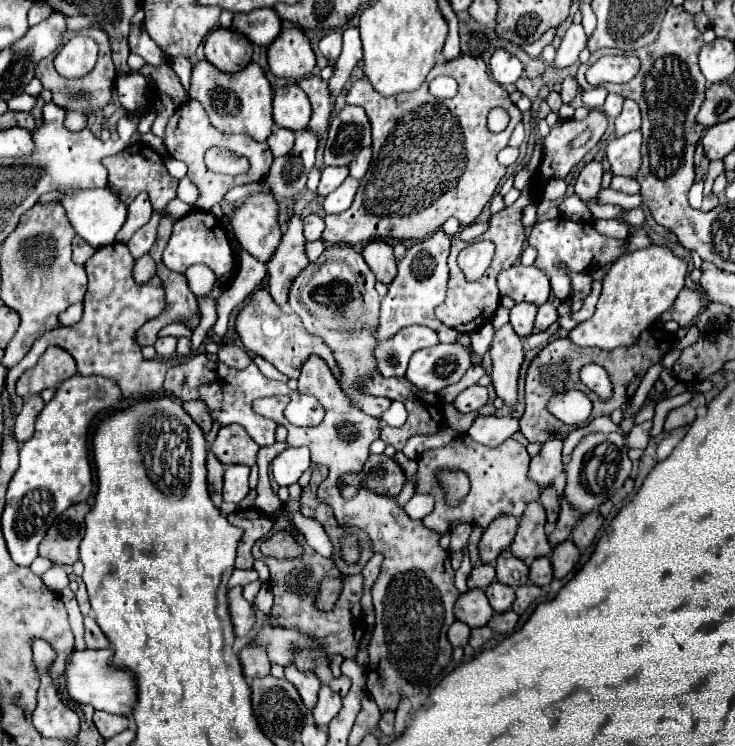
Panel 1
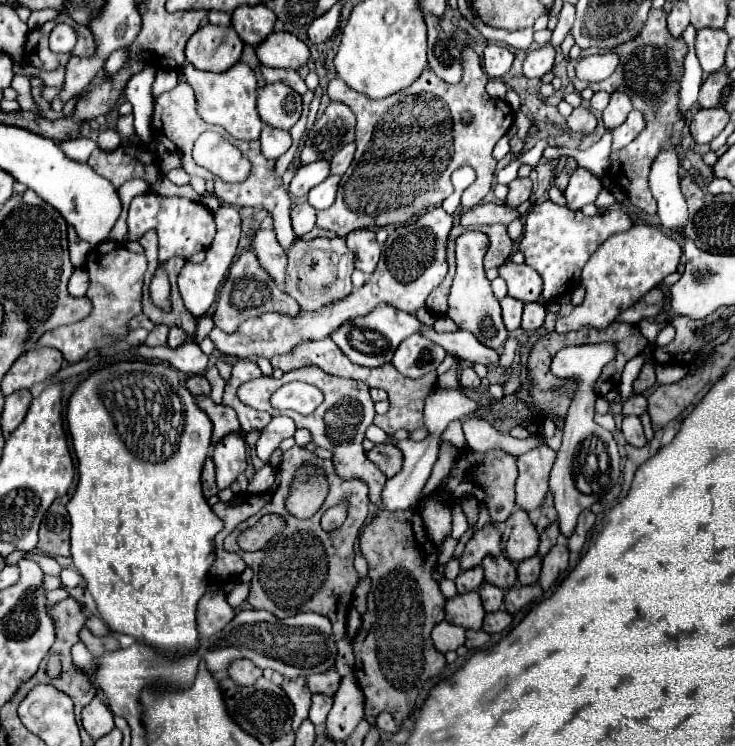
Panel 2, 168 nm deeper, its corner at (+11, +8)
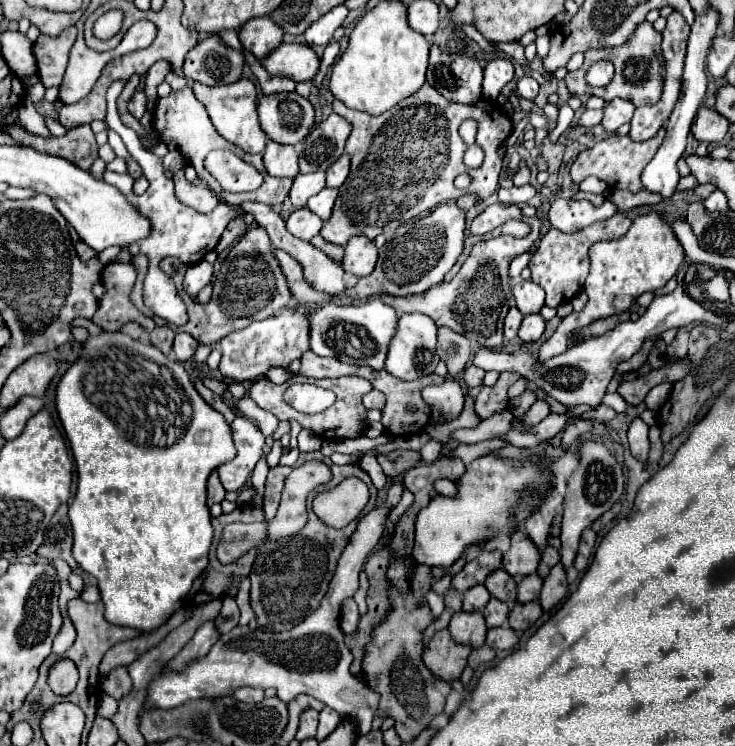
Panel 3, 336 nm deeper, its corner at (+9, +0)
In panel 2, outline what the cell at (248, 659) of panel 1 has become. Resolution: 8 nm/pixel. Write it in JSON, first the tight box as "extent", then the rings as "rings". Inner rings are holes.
{"extent":[228,659,262,685],"rings":[[[236,659],[228,667],[228,675],[240,685],[252,685],[262,675],[262,669],[248,659]]]}

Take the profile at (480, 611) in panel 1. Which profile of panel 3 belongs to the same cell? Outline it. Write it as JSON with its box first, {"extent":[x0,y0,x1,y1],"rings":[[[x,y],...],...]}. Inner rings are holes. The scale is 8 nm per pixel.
{"extent":[448,611,488,649],"rings":[[[460,611],[460,613],[452,615],[448,629],[450,629],[452,639],[456,643],[468,645],[472,649],[478,649],[478,647],[484,645],[484,637],[486,637],[486,631],[488,631],[480,611],[474,611],[474,613]]]}

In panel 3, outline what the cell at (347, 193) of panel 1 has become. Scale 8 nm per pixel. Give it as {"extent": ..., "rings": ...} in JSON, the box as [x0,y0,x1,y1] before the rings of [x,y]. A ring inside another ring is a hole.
{"extent":[308,189,338,219],"rings":[[[322,189],[320,193],[316,193],[314,197],[308,199],[308,209],[312,213],[316,213],[320,219],[328,219],[330,213],[332,213],[332,207],[334,207],[334,201],[336,201],[336,195],[338,195],[338,189]]]}

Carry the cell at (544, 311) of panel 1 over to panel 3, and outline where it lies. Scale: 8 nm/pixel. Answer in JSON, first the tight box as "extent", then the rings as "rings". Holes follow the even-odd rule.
{"extent":[518,315,544,343],"rings":[[[528,315],[524,317],[520,329],[518,329],[518,337],[524,341],[524,343],[532,343],[532,341],[538,341],[544,333],[544,319],[542,315]]]}

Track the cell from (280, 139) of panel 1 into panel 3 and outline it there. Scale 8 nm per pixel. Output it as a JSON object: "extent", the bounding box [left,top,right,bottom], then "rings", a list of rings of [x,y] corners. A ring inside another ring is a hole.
{"extent":[264,141,298,177],"rings":[[[268,141],[264,151],[264,167],[272,177],[290,177],[298,175],[298,157],[296,149],[290,145],[278,145]]]}

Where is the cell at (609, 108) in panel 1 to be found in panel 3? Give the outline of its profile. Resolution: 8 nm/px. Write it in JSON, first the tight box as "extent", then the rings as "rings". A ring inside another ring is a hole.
{"extent":[576,109,602,127],"rings":[[[586,109],[586,111],[582,111],[582,115],[580,115],[580,119],[576,121],[576,125],[578,125],[578,127],[594,127],[594,125],[598,125],[600,121],[602,121],[602,109],[596,109],[596,111]]]}

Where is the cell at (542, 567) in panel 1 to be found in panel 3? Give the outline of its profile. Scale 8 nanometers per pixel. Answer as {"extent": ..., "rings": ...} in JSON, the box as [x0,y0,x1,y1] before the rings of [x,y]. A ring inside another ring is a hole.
{"extent":[518,573,542,603],"rings":[[[532,573],[532,575],[526,575],[520,583],[518,583],[518,603],[530,603],[530,601],[536,601],[538,595],[540,595],[540,589],[542,589],[542,579]]]}

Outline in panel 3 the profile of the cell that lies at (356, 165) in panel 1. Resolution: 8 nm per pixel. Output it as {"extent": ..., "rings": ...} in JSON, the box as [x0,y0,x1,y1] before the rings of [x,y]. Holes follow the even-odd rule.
{"extent":[326,153,350,187],"rings":[[[344,153],[334,165],[328,167],[328,171],[326,171],[326,187],[340,187],[348,177],[348,169],[350,169],[350,157]]]}

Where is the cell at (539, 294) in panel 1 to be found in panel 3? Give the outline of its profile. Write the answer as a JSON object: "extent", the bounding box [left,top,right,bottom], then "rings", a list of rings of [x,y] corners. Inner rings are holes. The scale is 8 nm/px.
{"extent":[512,279,544,315],"rings":[[[524,279],[514,281],[512,293],[516,299],[516,307],[522,311],[522,315],[540,313],[540,309],[544,307],[542,287],[538,287],[534,281],[524,281]]]}

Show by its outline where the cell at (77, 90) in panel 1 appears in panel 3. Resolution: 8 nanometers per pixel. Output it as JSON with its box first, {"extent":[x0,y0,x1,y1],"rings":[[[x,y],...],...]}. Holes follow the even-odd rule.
{"extent":[32,27,76,87],"rings":[[[68,27],[58,35],[58,39],[50,39],[48,35],[40,35],[32,47],[38,63],[38,75],[44,87],[60,87],[62,75],[68,65],[68,53],[76,39],[76,27]]]}

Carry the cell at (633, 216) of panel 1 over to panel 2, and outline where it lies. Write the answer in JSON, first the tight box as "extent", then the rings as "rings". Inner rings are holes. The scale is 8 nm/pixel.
{"extent":[596,189,618,209],"rings":[[[602,189],[600,195],[598,195],[598,199],[596,199],[596,207],[600,207],[600,209],[612,209],[612,207],[616,207],[616,205],[618,205],[616,197],[614,197],[610,191]]]}

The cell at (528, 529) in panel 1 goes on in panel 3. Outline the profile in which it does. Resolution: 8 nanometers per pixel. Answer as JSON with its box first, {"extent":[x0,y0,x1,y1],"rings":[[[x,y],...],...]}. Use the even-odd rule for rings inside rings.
{"extent":[502,531,540,577],"rings":[[[514,531],[512,547],[504,553],[502,565],[512,577],[526,577],[536,571],[540,563],[540,551],[530,543],[530,537],[524,531]]]}

